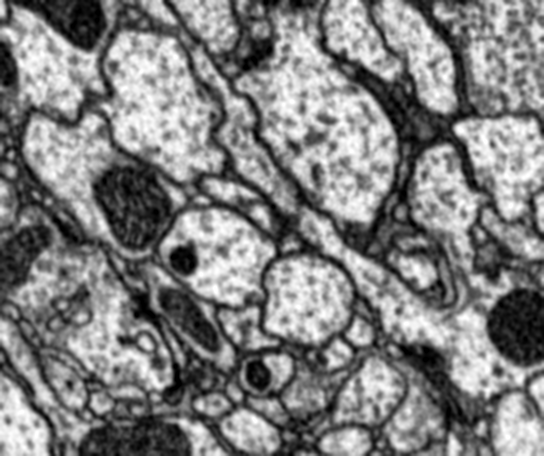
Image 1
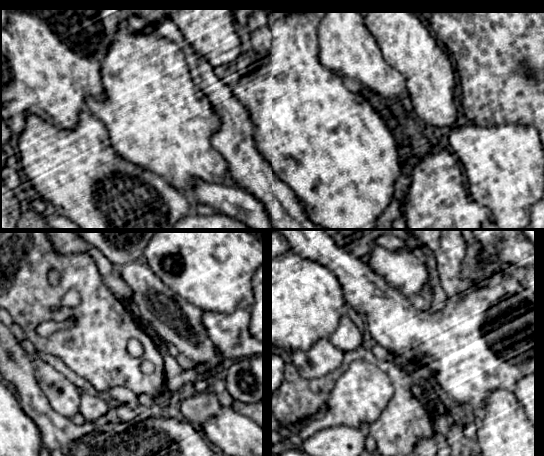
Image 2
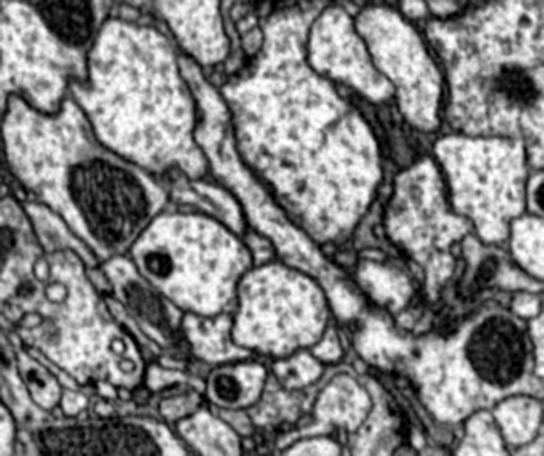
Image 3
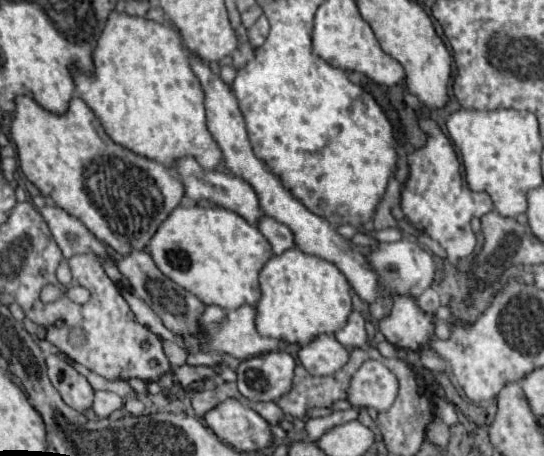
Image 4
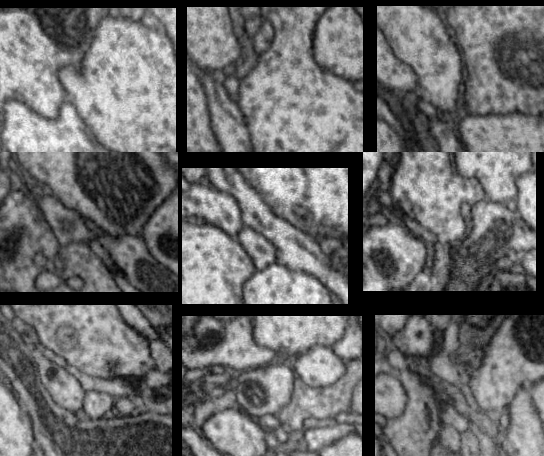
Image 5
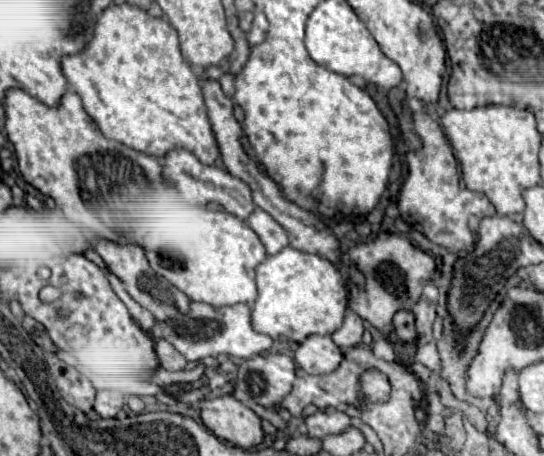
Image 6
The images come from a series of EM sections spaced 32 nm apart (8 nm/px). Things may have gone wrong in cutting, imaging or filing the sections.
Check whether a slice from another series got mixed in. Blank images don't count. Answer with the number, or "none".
none

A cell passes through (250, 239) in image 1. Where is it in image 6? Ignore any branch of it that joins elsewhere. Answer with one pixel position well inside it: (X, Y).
(212, 256)

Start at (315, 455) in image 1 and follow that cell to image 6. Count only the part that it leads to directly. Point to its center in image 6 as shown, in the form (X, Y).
(297, 447)

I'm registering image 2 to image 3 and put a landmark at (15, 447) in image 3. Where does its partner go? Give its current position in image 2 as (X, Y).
(39, 455)

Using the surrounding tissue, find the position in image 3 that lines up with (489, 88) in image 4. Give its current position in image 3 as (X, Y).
(477, 112)

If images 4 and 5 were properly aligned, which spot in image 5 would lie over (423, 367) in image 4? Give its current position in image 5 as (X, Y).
(435, 377)

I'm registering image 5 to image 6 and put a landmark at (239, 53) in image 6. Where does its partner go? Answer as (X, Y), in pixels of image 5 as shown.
(244, 60)

